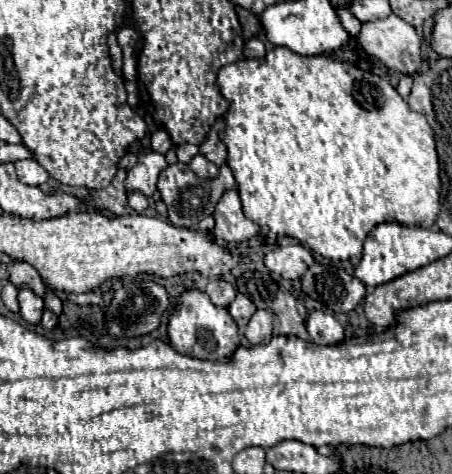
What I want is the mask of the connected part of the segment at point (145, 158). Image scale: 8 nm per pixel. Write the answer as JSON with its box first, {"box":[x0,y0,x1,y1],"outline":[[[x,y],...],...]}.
{"box":[125,154,167,196],"outline":[[[143,154],[141,160],[127,172],[125,190],[143,192],[145,196],[153,196],[157,188],[157,176],[167,166],[163,154]]]}

